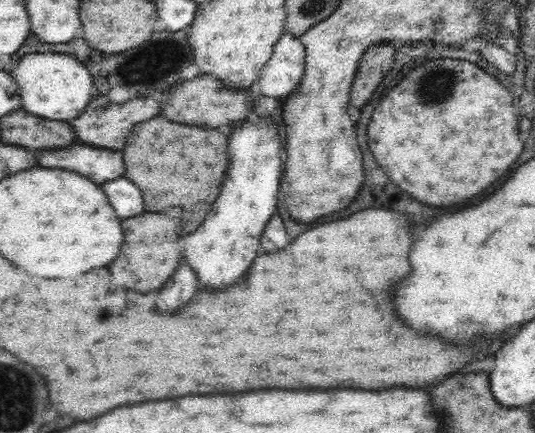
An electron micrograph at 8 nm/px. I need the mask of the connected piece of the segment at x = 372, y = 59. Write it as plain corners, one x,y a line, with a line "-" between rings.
377,43
365,51
359,61
358,71
351,87
349,107
367,106
375,88
393,68
394,58
395,51
389,43

